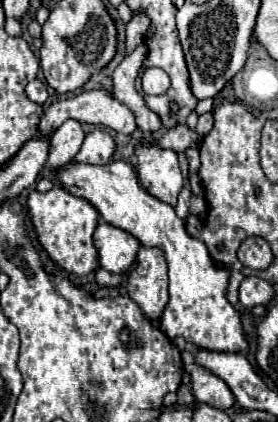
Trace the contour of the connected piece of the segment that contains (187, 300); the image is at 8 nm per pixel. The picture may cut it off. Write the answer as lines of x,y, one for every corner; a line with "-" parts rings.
123,160
103,166
69,162
57,168
55,176
67,192
79,198
87,198
101,212
103,220
133,234
143,246
159,246
165,250
171,276
169,302
161,314
161,332
167,334
169,340
173,340
173,336
183,336
195,346
215,352
247,350
239,314
225,298
229,272
225,268
217,268
209,258
205,244
185,232
185,224
181,218
177,218
173,206
157,200
139,186
131,164

